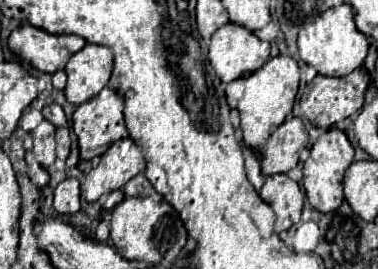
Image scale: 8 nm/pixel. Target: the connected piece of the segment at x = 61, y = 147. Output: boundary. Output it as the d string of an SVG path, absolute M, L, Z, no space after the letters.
M58 128L56 130L56 134L54 134L54 138L56 138L56 158L64 158L66 156L66 152L68 152L68 136L66 136L66 128Z

